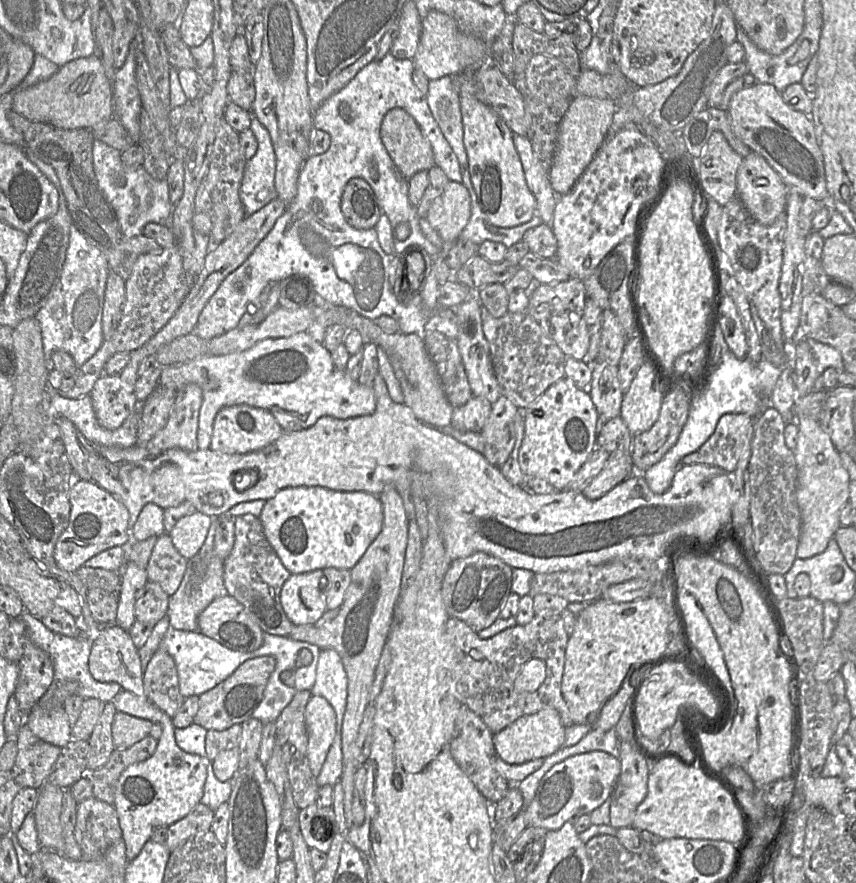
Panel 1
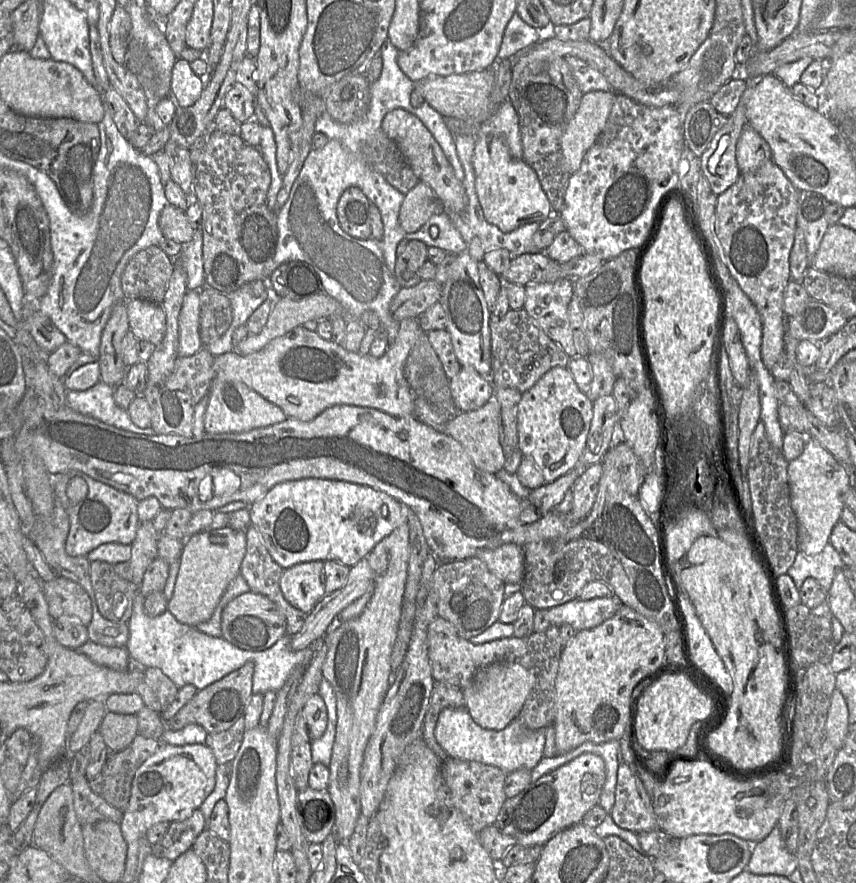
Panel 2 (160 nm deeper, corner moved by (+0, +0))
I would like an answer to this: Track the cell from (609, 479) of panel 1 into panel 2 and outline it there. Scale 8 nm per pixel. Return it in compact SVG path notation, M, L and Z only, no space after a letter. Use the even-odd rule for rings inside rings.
M602 462L588 466L578 476L572 487L571 517L575 521L584 519L591 511L599 489L599 481L603 474Z

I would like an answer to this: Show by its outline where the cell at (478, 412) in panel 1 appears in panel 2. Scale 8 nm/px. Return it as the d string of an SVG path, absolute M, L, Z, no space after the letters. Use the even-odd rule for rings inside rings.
M461 366L458 375L450 380L450 391L458 412L479 409L494 398L490 377L481 376L471 366Z

